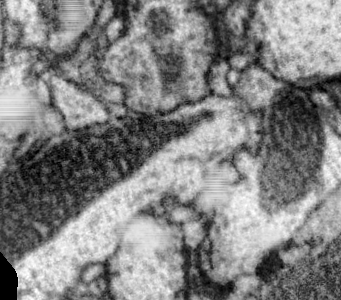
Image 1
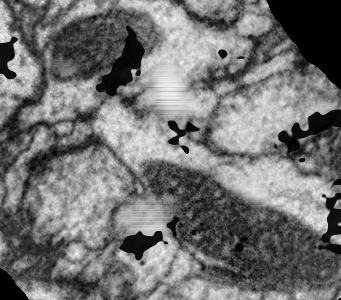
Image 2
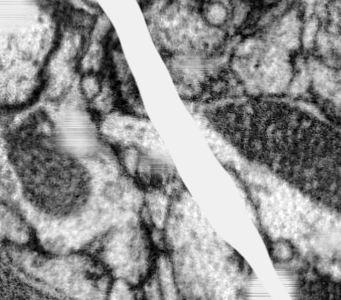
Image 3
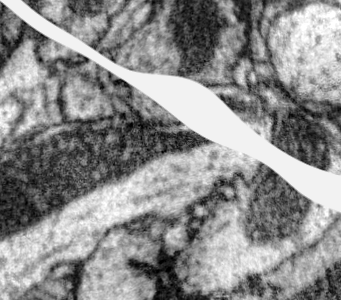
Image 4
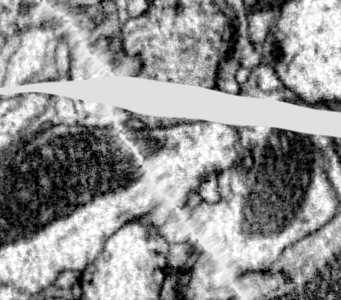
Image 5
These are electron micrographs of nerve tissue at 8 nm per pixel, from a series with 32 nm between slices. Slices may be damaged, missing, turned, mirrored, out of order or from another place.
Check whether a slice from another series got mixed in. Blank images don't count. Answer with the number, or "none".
none

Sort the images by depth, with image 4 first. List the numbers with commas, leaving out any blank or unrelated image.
4, 1, 5, 2, 3

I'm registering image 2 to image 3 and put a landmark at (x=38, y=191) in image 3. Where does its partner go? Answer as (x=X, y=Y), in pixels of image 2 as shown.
(x=117, y=22)

